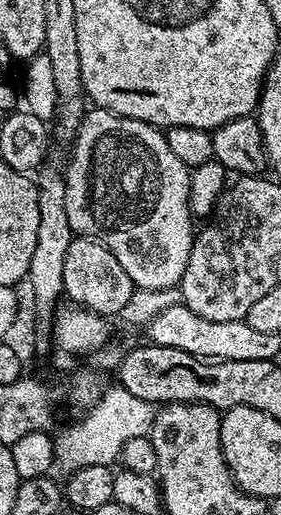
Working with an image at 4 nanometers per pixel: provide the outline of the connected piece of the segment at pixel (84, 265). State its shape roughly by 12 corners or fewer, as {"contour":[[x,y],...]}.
{"contour":[[88,237],[63,260],[70,304],[120,316],[134,291],[115,253]]}

